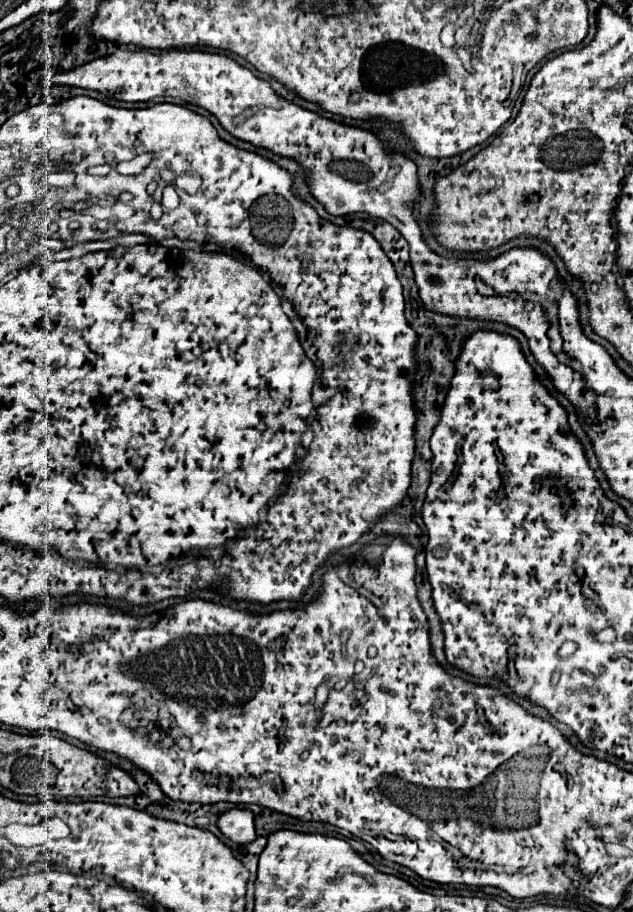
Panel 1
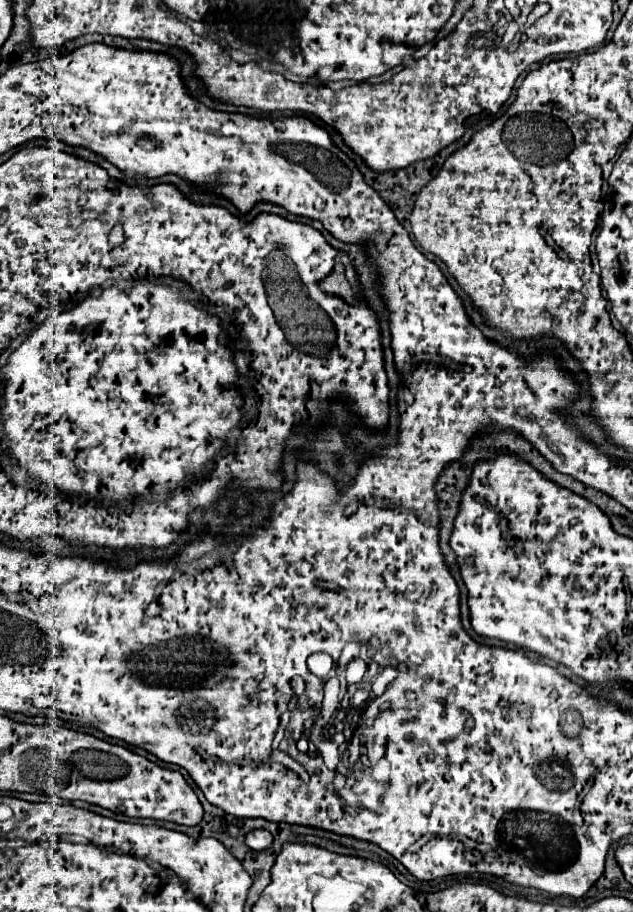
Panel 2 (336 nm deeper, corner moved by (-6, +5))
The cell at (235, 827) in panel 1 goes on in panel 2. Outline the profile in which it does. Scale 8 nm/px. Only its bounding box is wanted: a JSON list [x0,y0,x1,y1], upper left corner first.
[246,830,272,850]

